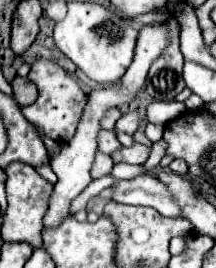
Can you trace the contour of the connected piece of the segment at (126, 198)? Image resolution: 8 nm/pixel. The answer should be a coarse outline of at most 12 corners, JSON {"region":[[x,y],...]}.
{"region":[[150,174],[116,182],[112,200],[150,206],[168,218],[182,208]]}

